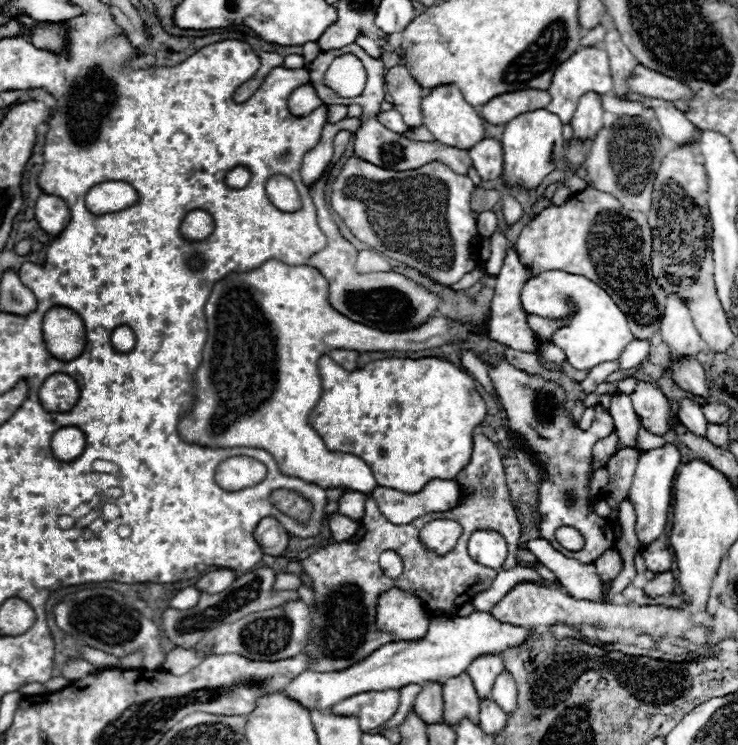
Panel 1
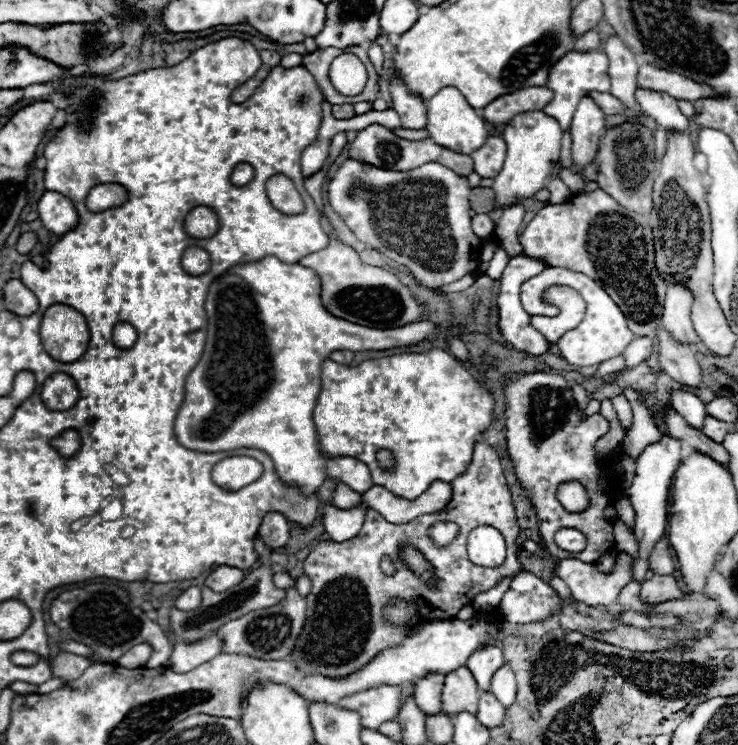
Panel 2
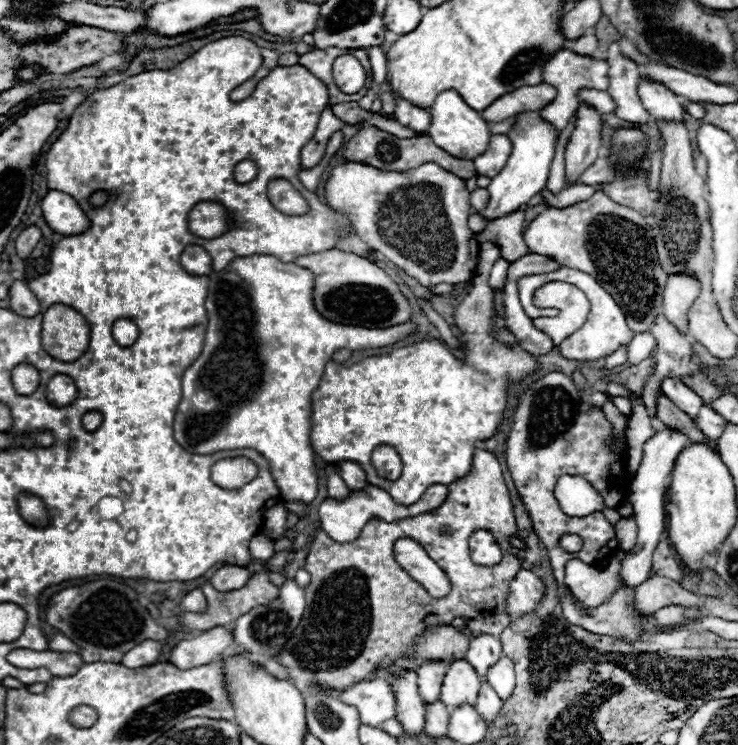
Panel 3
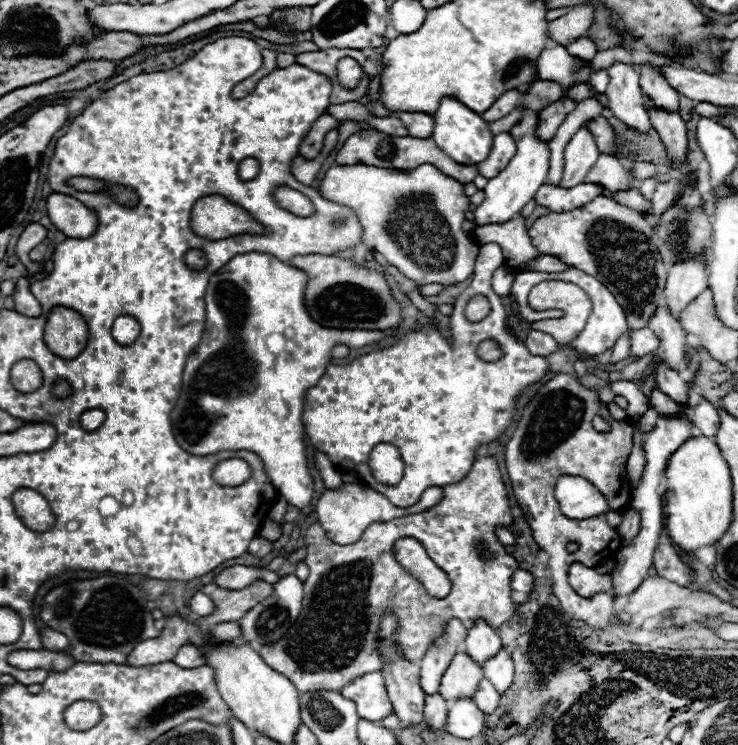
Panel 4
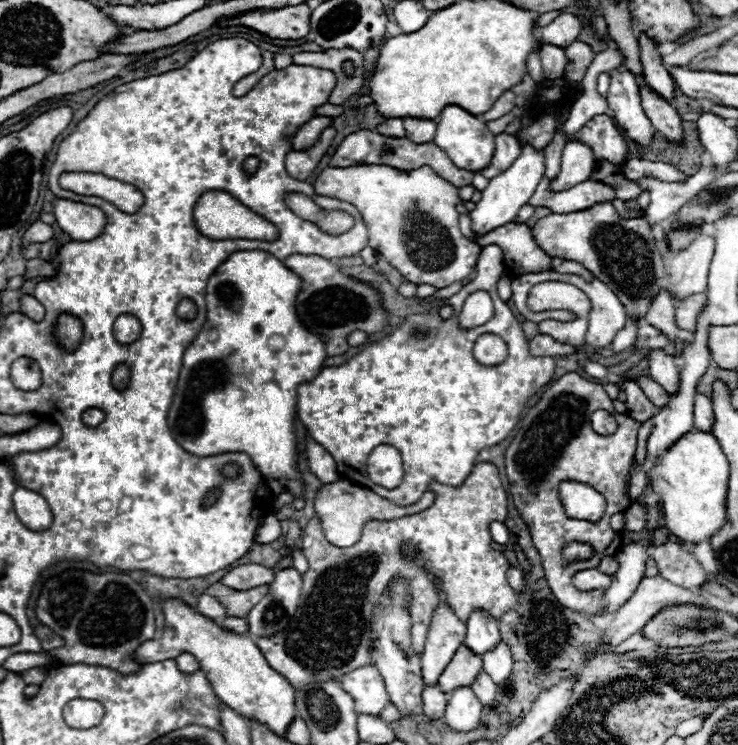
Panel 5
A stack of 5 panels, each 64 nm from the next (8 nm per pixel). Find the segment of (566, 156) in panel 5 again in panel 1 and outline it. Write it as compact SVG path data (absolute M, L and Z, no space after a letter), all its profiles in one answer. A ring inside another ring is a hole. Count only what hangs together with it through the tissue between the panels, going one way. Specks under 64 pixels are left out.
M588 92L580 98L578 108L570 120L570 126L574 130L574 138L580 142L590 144L592 138L604 128L604 110L600 104L600 98L596 92Z

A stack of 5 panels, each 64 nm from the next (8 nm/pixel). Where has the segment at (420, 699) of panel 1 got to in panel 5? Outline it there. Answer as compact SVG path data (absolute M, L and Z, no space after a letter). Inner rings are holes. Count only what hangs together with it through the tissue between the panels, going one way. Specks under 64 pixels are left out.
M440 596L440 604L428 626L428 636L422 652L422 678L426 684L436 684L458 646L466 638L466 624L452 612L446 596Z

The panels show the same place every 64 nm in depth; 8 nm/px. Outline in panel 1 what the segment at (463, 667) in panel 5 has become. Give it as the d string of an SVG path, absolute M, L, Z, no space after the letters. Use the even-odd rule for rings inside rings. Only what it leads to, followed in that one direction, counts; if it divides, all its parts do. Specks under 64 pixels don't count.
M466 672L460 676L448 678L442 686L442 698L444 698L444 720L452 726L464 716L478 722L480 712L480 698L476 694L476 688Z

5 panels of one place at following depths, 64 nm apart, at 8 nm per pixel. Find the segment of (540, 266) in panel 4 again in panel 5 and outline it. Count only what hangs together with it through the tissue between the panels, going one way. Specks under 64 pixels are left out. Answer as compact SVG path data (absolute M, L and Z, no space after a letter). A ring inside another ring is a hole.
M552 258L552 264L554 264L554 270L560 272L560 274L578 274L582 276L584 280L592 280L592 272L588 272L584 266L580 266L578 262L572 262L572 260L562 260L562 258Z

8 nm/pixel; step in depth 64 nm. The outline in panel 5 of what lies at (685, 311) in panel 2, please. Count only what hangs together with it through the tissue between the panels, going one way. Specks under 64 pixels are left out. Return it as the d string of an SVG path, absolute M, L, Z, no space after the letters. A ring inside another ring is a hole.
M700 234L688 248L684 248L668 266L670 284L668 290L676 298L684 298L696 292L706 292L706 276L714 254L716 240L712 234Z

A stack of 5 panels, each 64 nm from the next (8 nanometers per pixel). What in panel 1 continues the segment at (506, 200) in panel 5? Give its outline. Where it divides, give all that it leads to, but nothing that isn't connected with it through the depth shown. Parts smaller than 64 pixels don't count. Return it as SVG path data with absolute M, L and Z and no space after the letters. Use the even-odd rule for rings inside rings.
M546 108L520 114L504 126L502 148L504 148L504 174L500 176L500 182L506 186L518 186L522 190L536 190L562 160L564 152L562 122L560 118L556 118L556 114L548 112Z

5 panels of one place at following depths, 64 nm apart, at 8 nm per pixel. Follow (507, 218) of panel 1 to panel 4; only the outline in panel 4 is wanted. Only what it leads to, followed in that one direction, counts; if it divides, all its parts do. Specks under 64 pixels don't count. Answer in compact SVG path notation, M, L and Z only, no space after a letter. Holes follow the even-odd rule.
M516 216L500 226L484 226L484 228L476 228L474 230L474 240L482 246L482 244L498 244L502 248L502 254L506 258L506 264L510 268L520 270L522 266L526 266L528 262L536 260L538 256L542 256L530 242L528 236L528 228L524 224L522 216Z

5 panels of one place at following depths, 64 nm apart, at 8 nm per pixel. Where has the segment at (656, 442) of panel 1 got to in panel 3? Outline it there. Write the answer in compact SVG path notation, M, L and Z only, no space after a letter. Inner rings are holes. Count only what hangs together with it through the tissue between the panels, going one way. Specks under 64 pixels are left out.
M642 400L632 402L632 416L628 420L626 436L628 436L628 452L626 453L626 466L628 471L634 475L640 462L642 462L642 446L656 430L650 424L650 418L646 416Z

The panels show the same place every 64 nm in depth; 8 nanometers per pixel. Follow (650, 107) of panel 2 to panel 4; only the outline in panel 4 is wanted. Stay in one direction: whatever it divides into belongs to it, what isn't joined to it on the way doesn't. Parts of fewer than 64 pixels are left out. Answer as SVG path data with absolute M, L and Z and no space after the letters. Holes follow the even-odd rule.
M642 64L642 66L638 66L638 72L640 72L642 94L648 96L656 106L664 106L666 110L678 112L680 94L672 86L668 86L660 68L652 66L652 64Z

